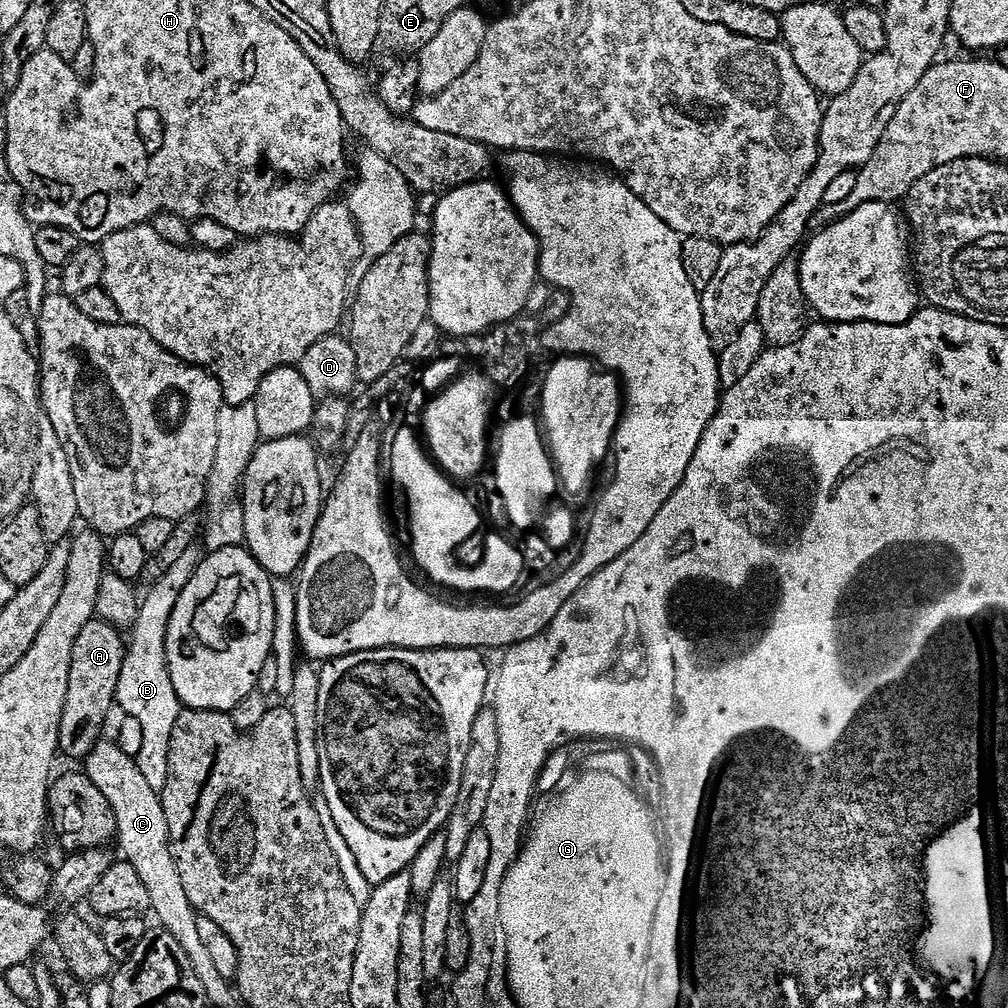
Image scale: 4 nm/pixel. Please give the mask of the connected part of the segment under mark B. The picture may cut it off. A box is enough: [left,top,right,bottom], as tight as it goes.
[115,546,202,793]

